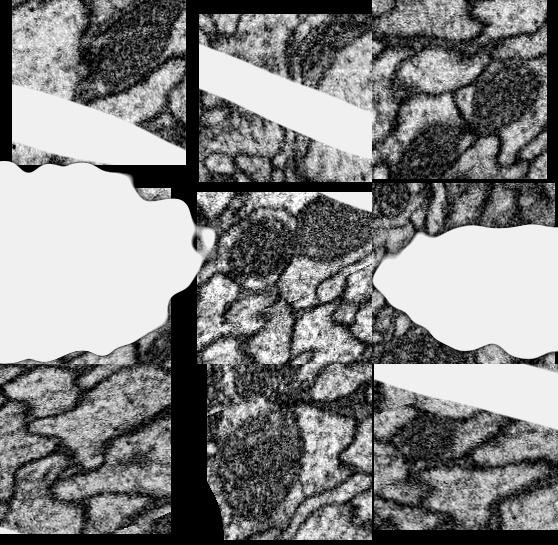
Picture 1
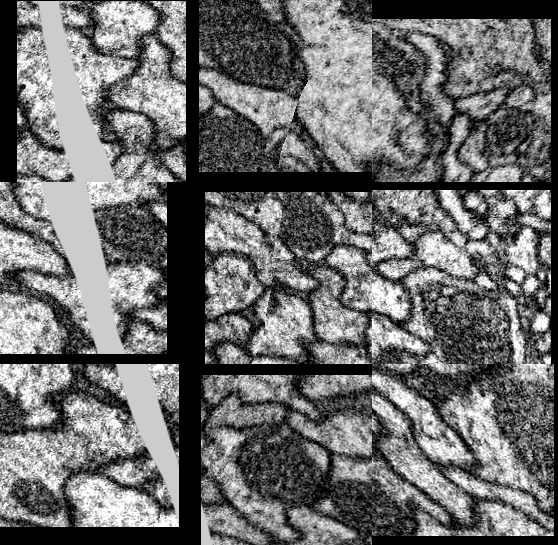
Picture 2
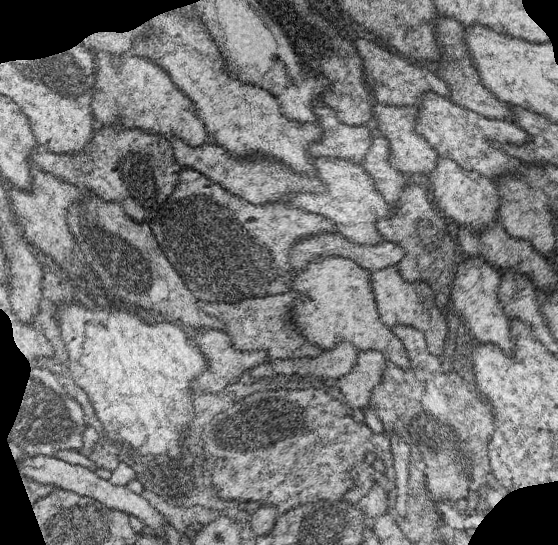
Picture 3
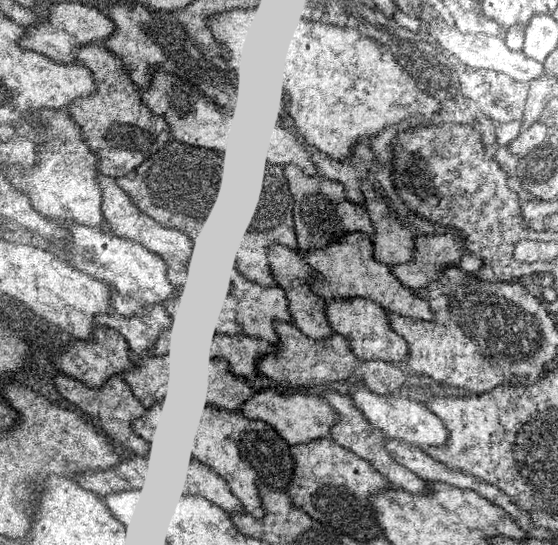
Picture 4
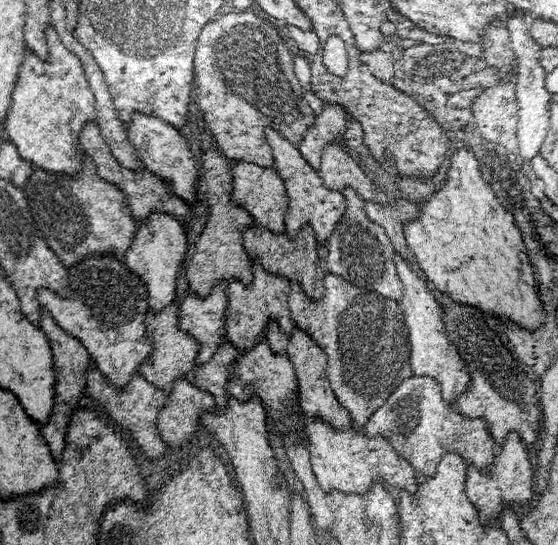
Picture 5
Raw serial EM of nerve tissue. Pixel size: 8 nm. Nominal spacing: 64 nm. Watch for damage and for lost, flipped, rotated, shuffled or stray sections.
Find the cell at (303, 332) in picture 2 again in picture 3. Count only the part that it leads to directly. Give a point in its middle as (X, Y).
(352, 200)

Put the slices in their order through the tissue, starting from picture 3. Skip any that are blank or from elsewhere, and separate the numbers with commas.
3, 4, 5, 1, 2

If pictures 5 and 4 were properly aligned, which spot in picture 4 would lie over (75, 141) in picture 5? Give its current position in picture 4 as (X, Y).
(422, 505)

